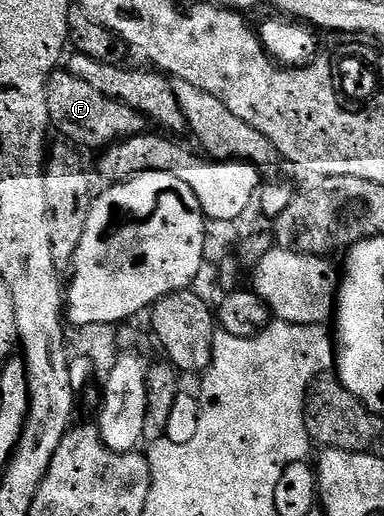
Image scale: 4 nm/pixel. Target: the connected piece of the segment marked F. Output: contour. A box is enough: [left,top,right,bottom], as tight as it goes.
[48,69,148,149]

